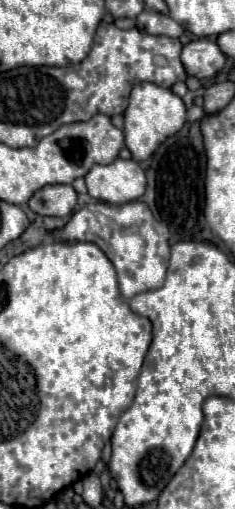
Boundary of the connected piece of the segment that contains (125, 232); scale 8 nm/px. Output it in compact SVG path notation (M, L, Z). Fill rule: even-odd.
M103 202L87 204L73 214L63 230L55 232L55 238L97 244L117 270L123 298L163 286L169 264L169 228L153 218L145 202L127 202L121 206Z

